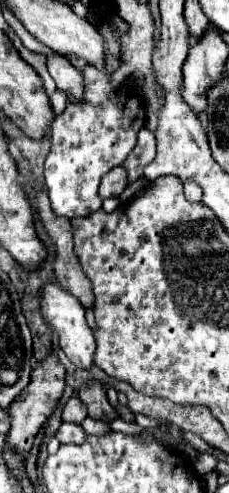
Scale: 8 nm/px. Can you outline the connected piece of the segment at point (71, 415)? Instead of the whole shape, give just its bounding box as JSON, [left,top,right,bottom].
[62,396,86,424]

